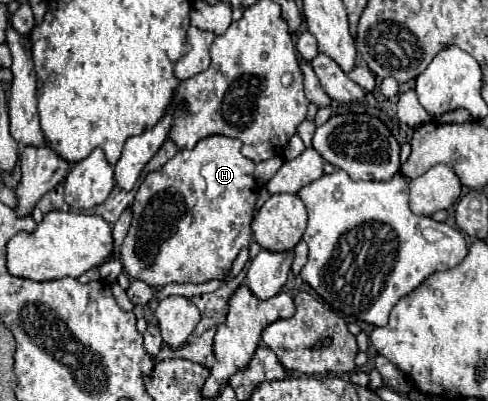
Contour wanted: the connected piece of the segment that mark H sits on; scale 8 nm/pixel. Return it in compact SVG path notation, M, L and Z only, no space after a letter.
M211 135L211 137L201 139L195 145L195 149L191 149L191 151L189 149L179 149L177 155L173 159L169 159L159 171L149 173L143 179L143 183L139 185L137 193L135 193L135 201L131 205L131 211L133 211L131 227L129 227L129 233L127 233L127 237L125 237L123 245L121 245L121 263L123 263L123 269L127 271L127 275L131 279L145 281L153 289L157 285L163 287L167 283L205 283L205 281L211 281L211 279L217 279L217 277L225 277L225 273L231 269L231 263L237 257L237 253L243 247L249 247L249 243L251 243L251 219L253 219L255 201L257 201L257 183L255 183L253 171L255 171L255 163L241 155L241 141L231 139L231 137Z

